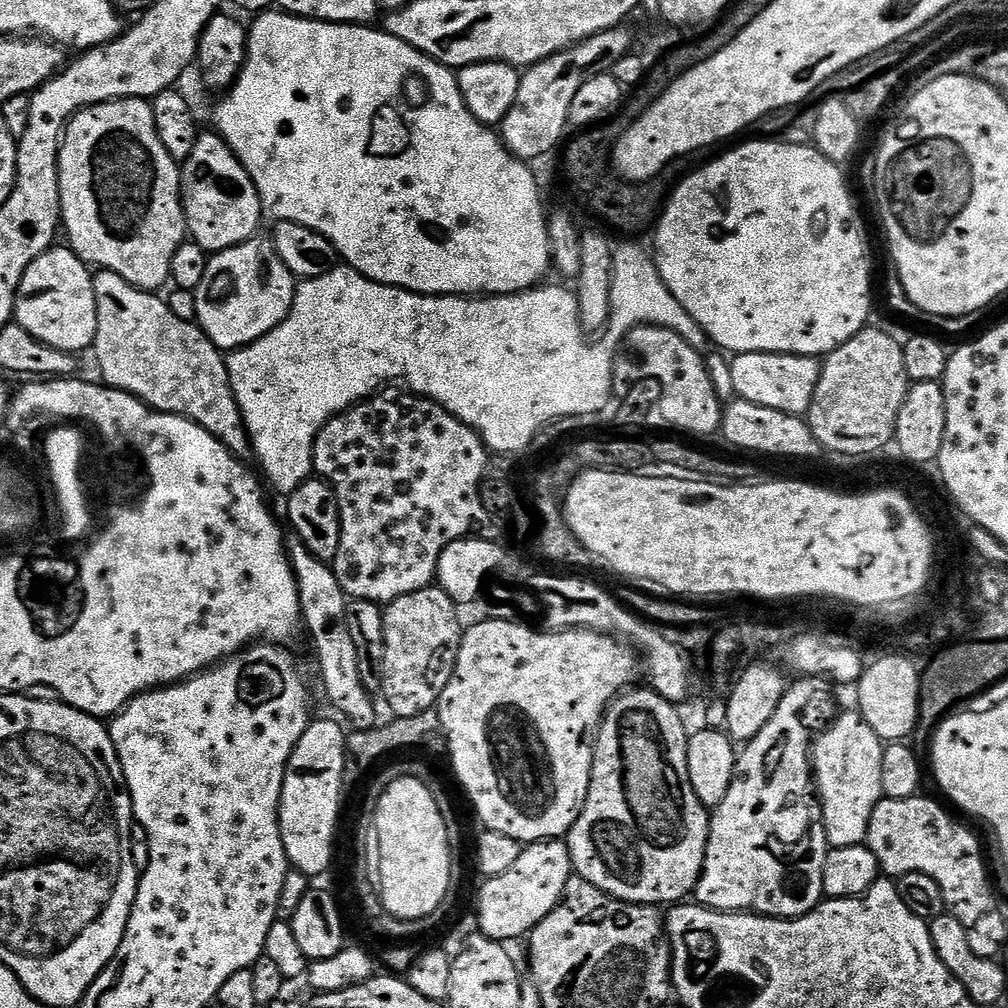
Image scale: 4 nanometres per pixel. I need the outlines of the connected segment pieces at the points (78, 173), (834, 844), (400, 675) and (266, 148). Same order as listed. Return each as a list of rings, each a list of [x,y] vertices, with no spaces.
[[[147,99],[111,100],[105,104],[96,104],[92,108],[84,108],[68,121],[60,141],[60,215],[62,228],[68,231],[67,243],[73,252],[89,266],[118,274],[126,282],[145,292],[155,293],[172,274],[172,259],[177,250],[186,243],[188,224],[184,220],[184,202],[180,198],[181,165],[170,154],[166,154],[166,146],[162,146],[162,138],[158,138],[158,130],[154,126],[154,110]]]
[[[841,711],[831,724],[815,737],[810,749],[814,788],[824,809],[824,829],[832,848],[858,846],[868,838],[870,814],[884,796],[882,790],[882,754],[885,741],[860,715],[859,711]]]
[[[438,586],[414,590],[384,609],[384,673],[382,674],[382,697],[388,703],[393,717],[410,718],[414,714],[433,711],[440,703],[442,690],[450,682],[458,662],[462,623],[456,617],[458,605]]]
[[[269,10],[259,13],[256,20],[247,29],[248,34],[248,55],[244,57],[244,68],[240,75],[236,77],[235,84],[227,89],[224,101],[216,108],[215,131],[230,146],[230,150],[242,162],[242,166],[250,174],[254,186],[260,195],[260,206],[265,213],[273,216],[273,221],[294,222],[298,226],[306,226],[318,234],[322,234],[333,246],[336,247],[337,257],[347,267],[358,270],[366,278],[370,278],[379,284],[389,284],[395,288],[405,288],[408,292],[418,292],[421,296],[462,296],[465,298],[487,298],[489,296],[513,296],[516,292],[527,292],[529,288],[537,287],[540,280],[547,274],[548,268],[553,267],[552,247],[548,241],[548,222],[544,204],[540,201],[540,192],[536,189],[536,176],[531,172],[529,165],[525,161],[511,156],[508,149],[504,147],[504,141],[489,125],[480,124],[474,114],[466,106],[466,102],[460,97],[460,81],[457,73],[444,64],[439,64],[437,60],[432,60],[426,54],[414,50],[406,42],[394,38],[389,32],[377,30],[375,27],[365,26],[363,24],[331,24],[329,20],[307,20],[305,16],[293,16],[292,13],[283,10]]]

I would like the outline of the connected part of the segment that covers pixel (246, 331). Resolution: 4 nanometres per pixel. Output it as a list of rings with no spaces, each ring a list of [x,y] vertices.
[[[253,238],[234,246],[230,250],[215,253],[206,266],[206,274],[202,274],[202,282],[195,288],[196,319],[200,329],[208,335],[210,342],[221,350],[235,350],[253,344],[262,338],[274,326],[278,326],[288,317],[290,306],[296,297],[297,277],[278,258],[276,247],[271,239]]]

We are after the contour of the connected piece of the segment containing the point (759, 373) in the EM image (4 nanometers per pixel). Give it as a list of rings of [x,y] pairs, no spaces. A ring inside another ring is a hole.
[[[741,352],[733,355],[732,390],[739,399],[782,410],[791,416],[804,416],[818,386],[821,361],[814,356],[791,356],[781,352]]]

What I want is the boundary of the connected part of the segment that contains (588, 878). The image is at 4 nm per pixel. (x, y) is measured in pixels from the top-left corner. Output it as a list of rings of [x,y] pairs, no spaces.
[[[633,687],[625,690],[608,705],[608,711],[604,713],[604,720],[600,723],[600,730],[596,733],[596,749],[592,755],[592,777],[590,778],[590,790],[586,794],[586,802],[580,807],[578,818],[574,826],[568,831],[566,843],[570,850],[570,862],[575,875],[580,876],[590,886],[596,886],[598,890],[605,892],[607,896],[613,896],[616,900],[624,900],[627,904],[651,904],[653,906],[675,906],[687,901],[695,893],[696,883],[700,881],[700,875],[704,869],[706,858],[706,846],[708,845],[709,809],[694,794],[694,786],[690,786],[690,770],[688,769],[688,736],[682,728],[682,721],[678,718],[677,705],[662,698],[651,687]]]

